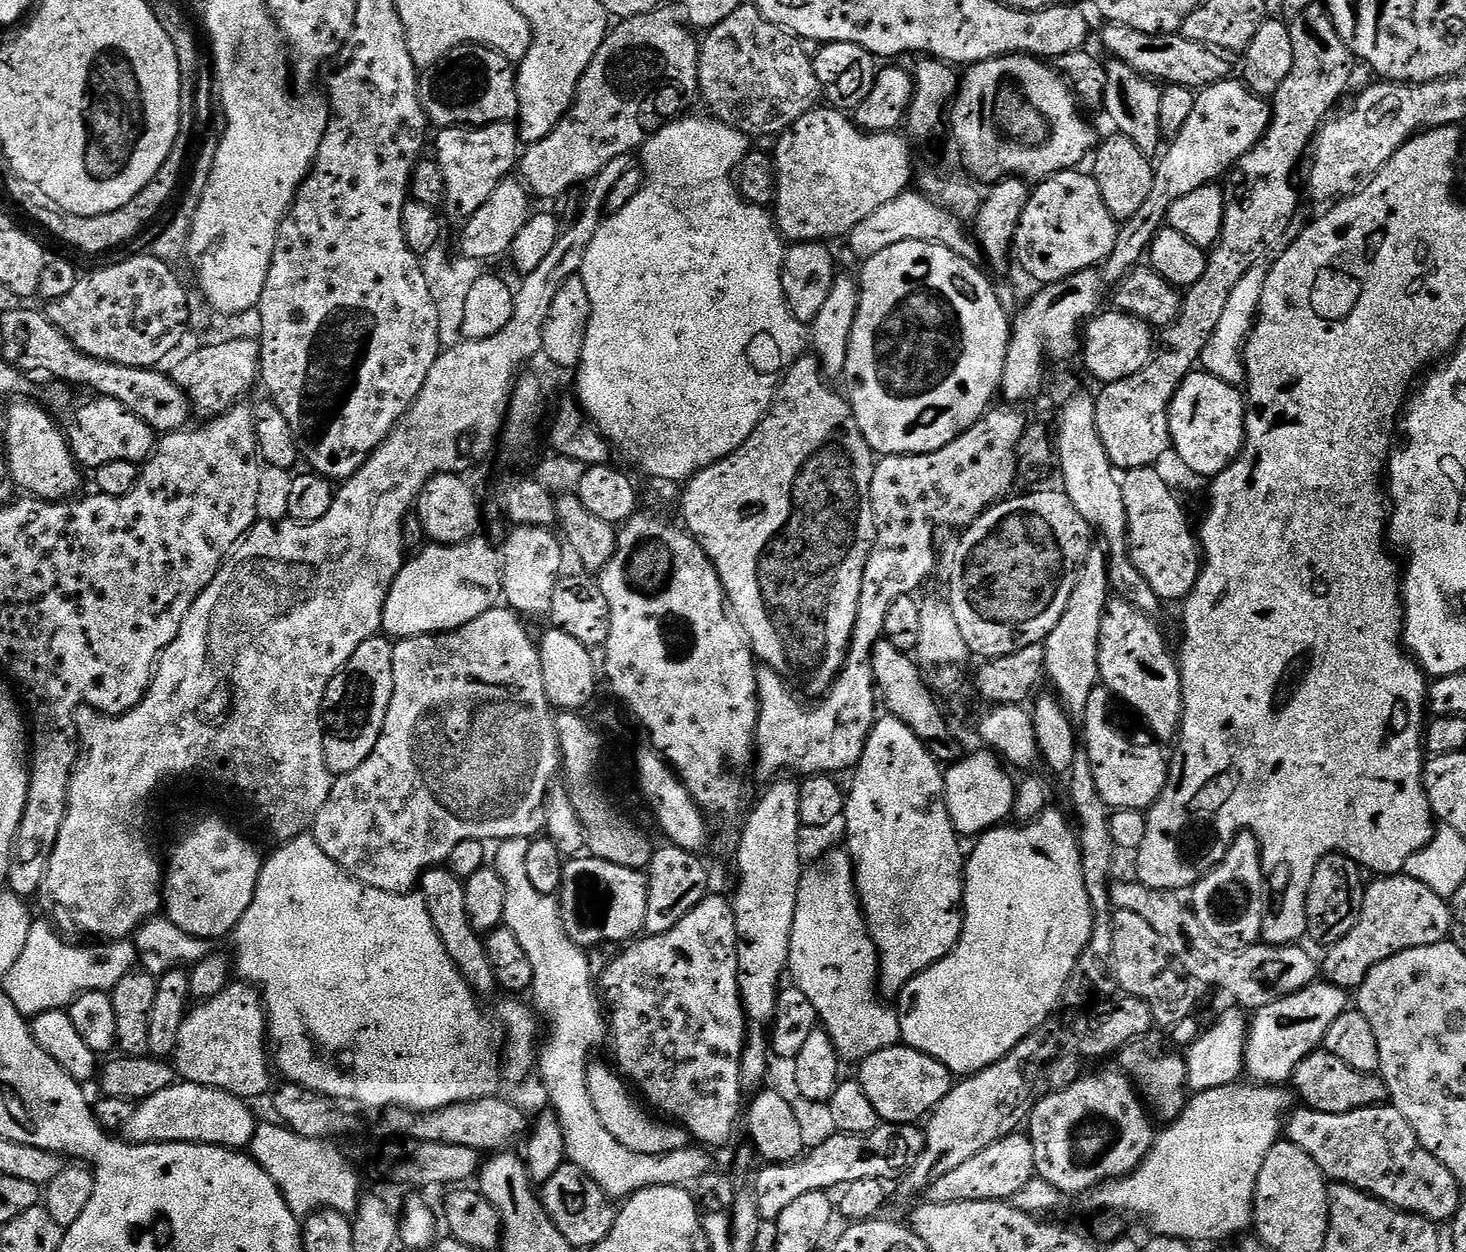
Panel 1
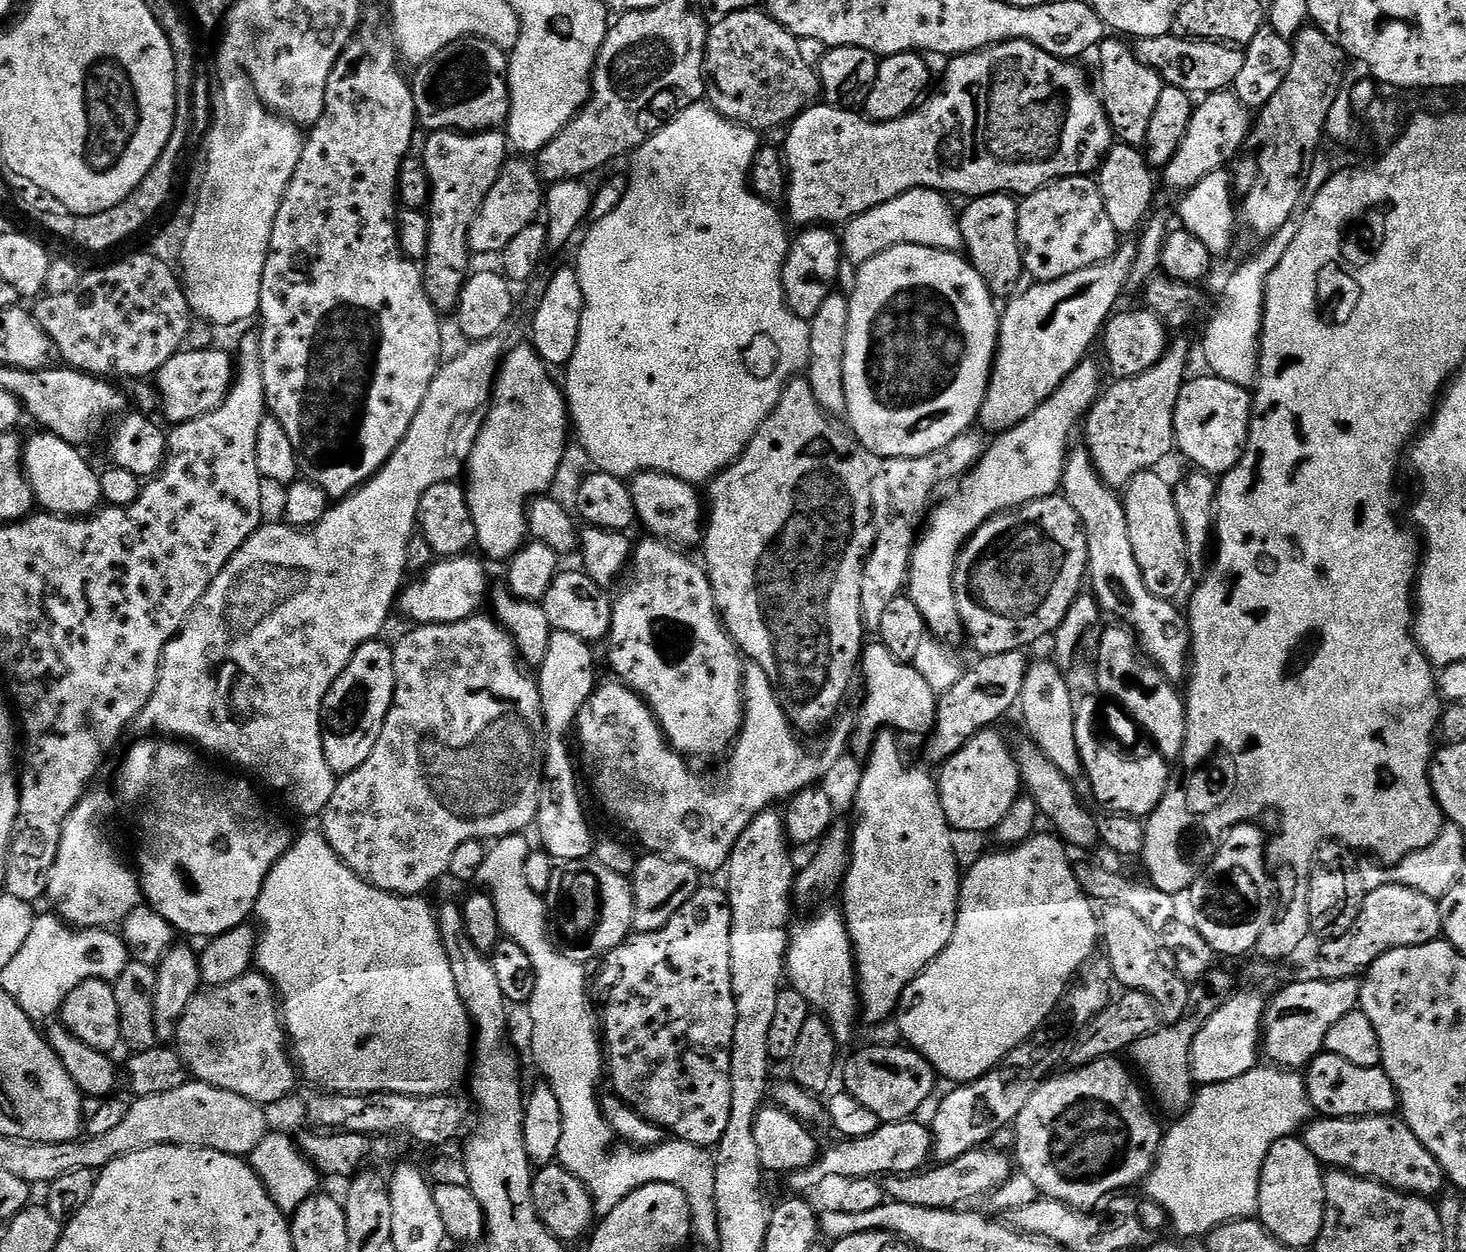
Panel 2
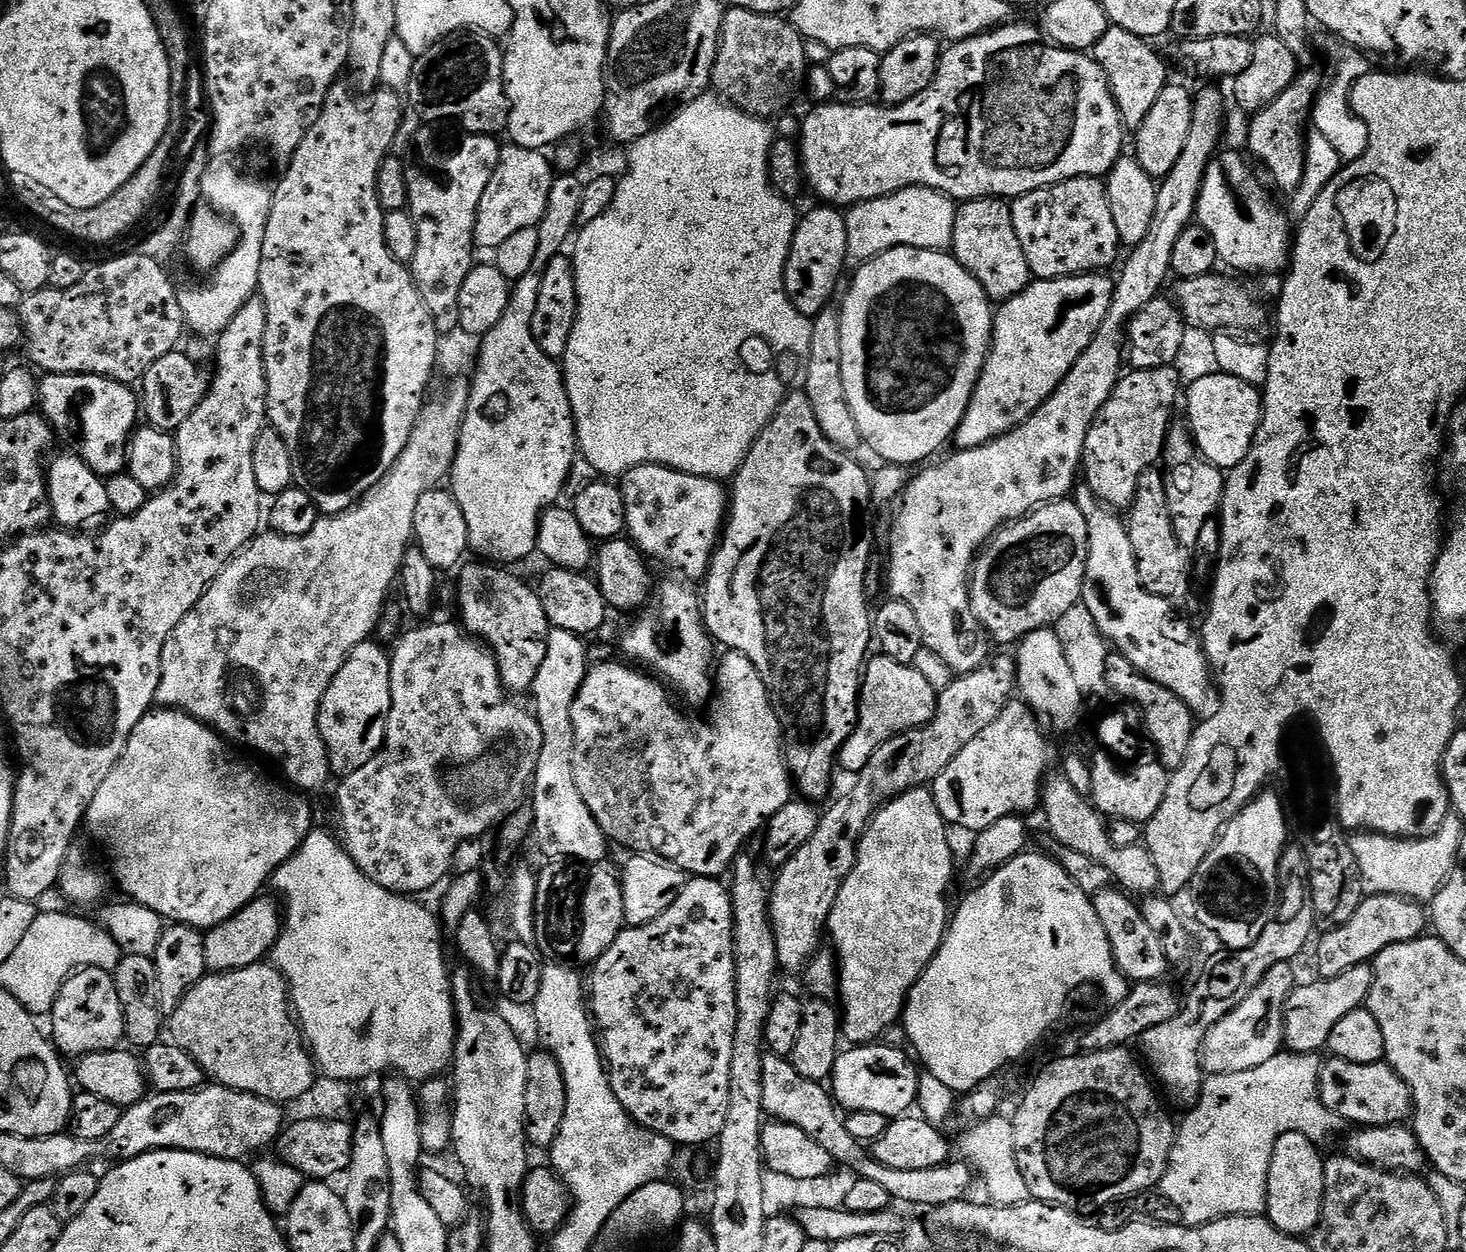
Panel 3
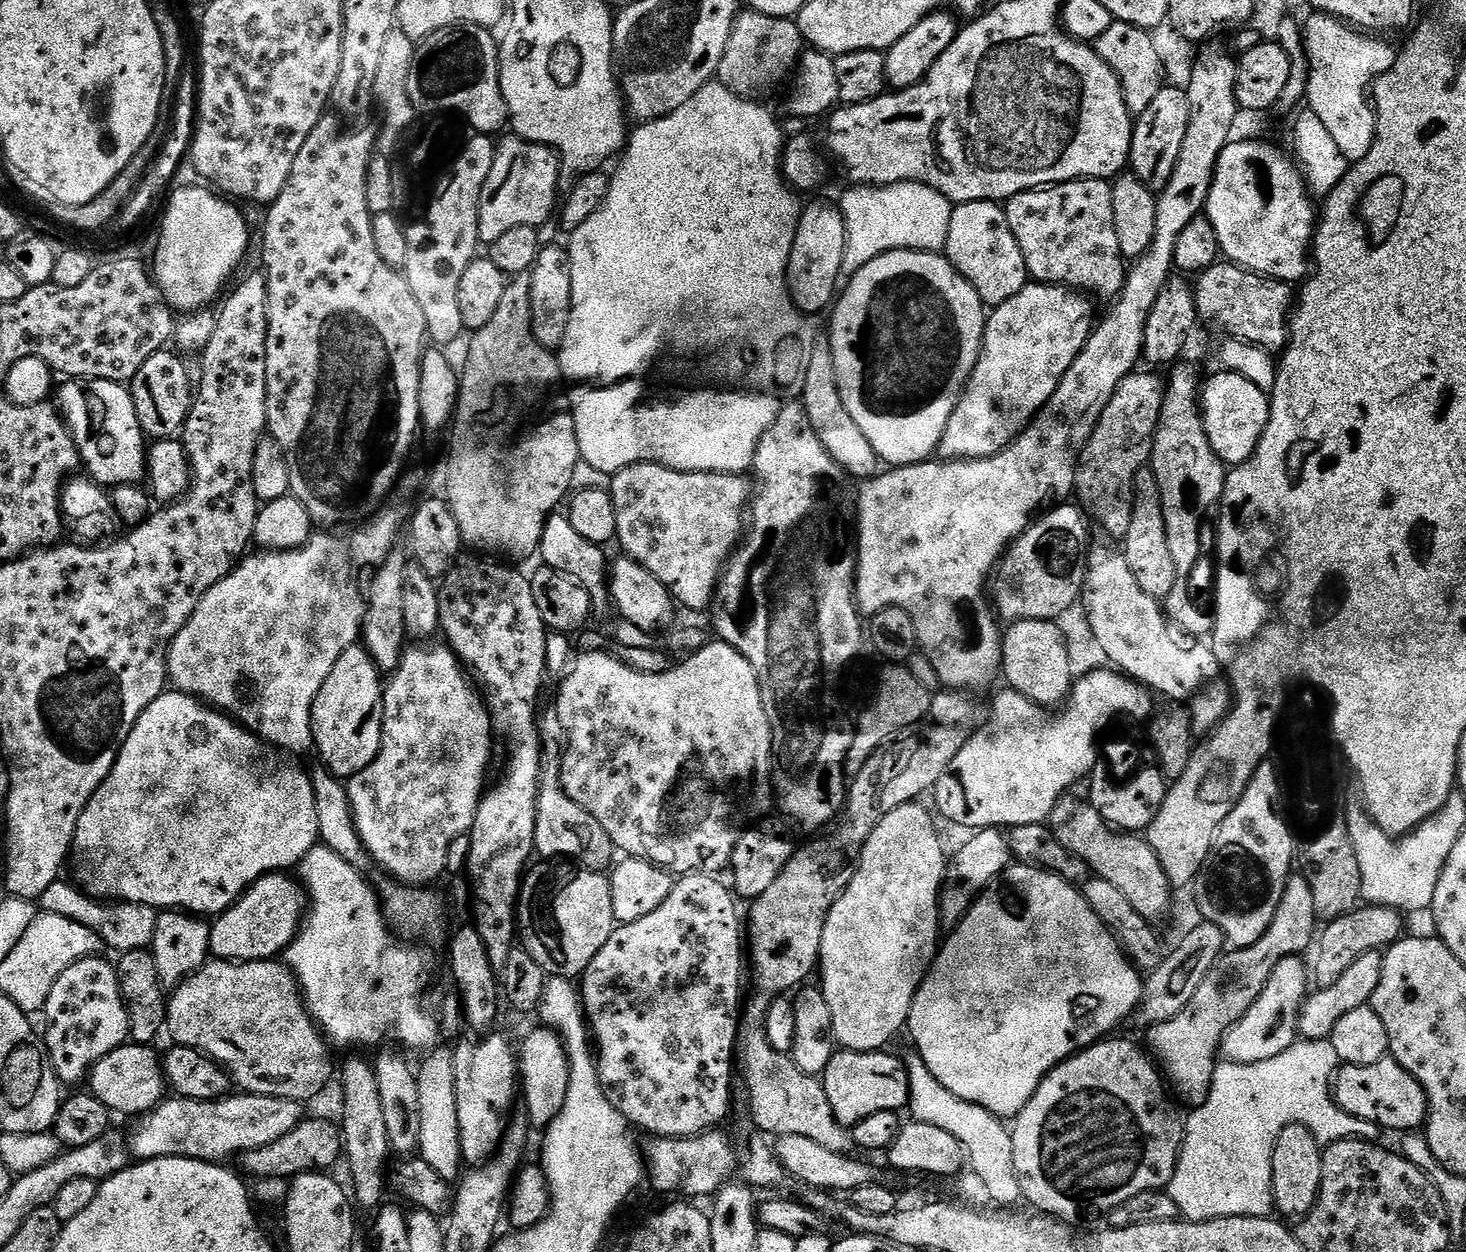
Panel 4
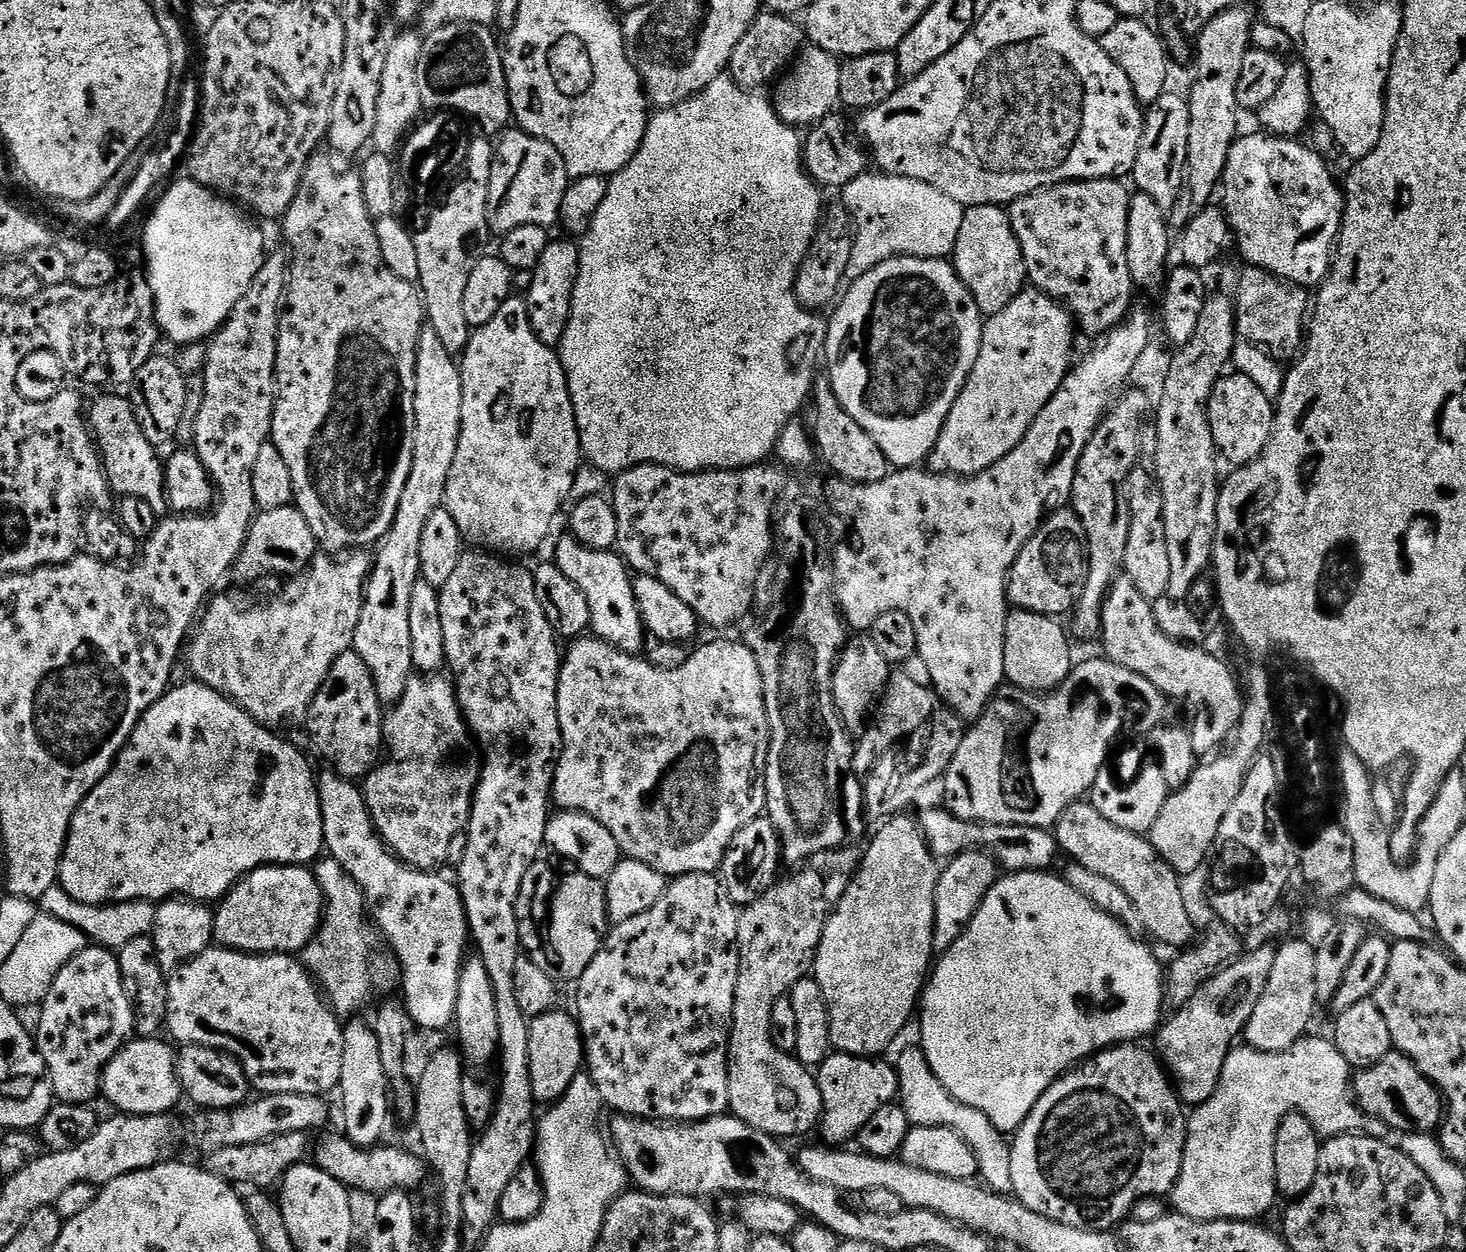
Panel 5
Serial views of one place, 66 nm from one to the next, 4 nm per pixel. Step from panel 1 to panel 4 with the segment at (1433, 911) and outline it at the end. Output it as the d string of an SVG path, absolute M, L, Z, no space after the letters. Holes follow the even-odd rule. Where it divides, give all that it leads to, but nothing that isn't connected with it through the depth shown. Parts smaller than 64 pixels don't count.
M1377 904L1358 906L1352 912L1348 912L1342 918L1329 920L1319 929L1314 941L1314 953L1316 957L1310 960L1310 972L1314 977L1317 989L1326 986L1334 986L1362 954L1373 950L1387 949L1389 944L1396 943L1401 939L1404 928L1405 917L1397 912L1395 908L1383 908ZM1401 931L1401 932L1400 932Z

